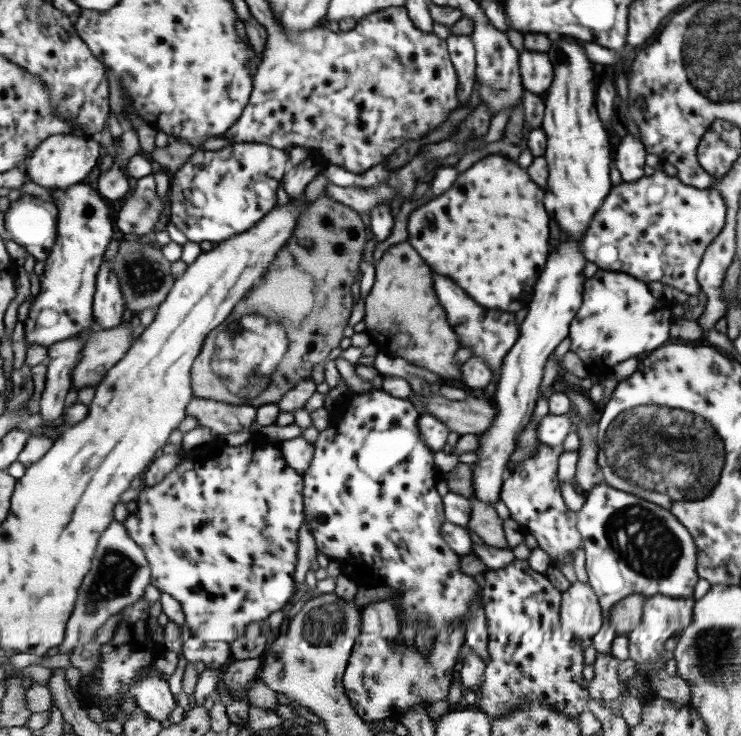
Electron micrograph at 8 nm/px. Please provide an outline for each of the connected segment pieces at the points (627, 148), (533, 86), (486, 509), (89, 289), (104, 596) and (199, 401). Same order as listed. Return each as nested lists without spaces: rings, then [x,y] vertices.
[[[628,133],[622,137],[614,152],[614,165],[619,170],[622,181],[633,182],[647,172],[645,155],[640,139]]]
[[[525,50],[520,54],[520,71],[524,86],[544,97],[553,84],[556,67],[547,53]]]
[[[472,499],[473,512],[469,530],[476,533],[489,546],[508,548],[504,532],[504,520],[499,518],[494,505],[489,505],[479,499]]]
[[[81,182],[68,189],[50,189],[50,192],[59,209],[58,235],[45,261],[39,293],[23,324],[26,348],[37,344],[48,349],[56,342],[92,330],[97,276],[103,264],[103,254],[117,231],[117,226],[113,226],[116,219],[111,218],[111,210],[97,187]]]
[[[114,521],[99,538],[92,569],[81,585],[79,601],[68,620],[66,637],[63,644],[59,644],[57,653],[71,653],[73,648],[89,644],[102,627],[112,624],[125,608],[141,600],[149,584],[152,584],[152,570],[143,547],[131,539],[123,522]]]
[[[197,396],[188,404],[186,415],[221,435],[247,430],[258,423],[258,408],[253,404],[229,404]]]

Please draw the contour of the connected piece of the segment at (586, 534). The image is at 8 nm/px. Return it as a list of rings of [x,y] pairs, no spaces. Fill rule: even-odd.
[[[605,482],[586,492],[585,498],[585,505],[578,512],[584,539],[585,568],[600,600],[605,622],[592,639],[592,646],[598,652],[615,653],[614,643],[619,635],[610,626],[610,615],[615,606],[633,594],[641,594],[644,598],[660,595],[691,599],[698,579],[697,549],[676,515],[647,499],[617,490]]]

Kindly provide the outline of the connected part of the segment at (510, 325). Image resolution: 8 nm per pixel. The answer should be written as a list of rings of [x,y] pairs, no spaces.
[[[434,272],[434,279],[440,303],[448,311],[449,321],[460,335],[460,346],[470,348],[472,356],[484,358],[493,372],[501,373],[505,357],[520,340],[520,325],[515,320],[515,313],[479,306],[461,286],[457,286],[451,278],[443,278],[442,274]]]

